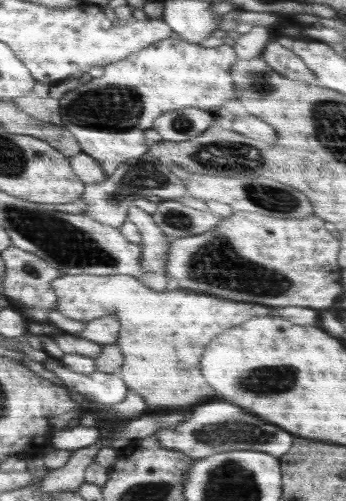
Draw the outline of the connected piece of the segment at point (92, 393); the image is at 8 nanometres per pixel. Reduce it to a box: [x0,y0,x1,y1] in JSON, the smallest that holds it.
[44,358,128,404]

